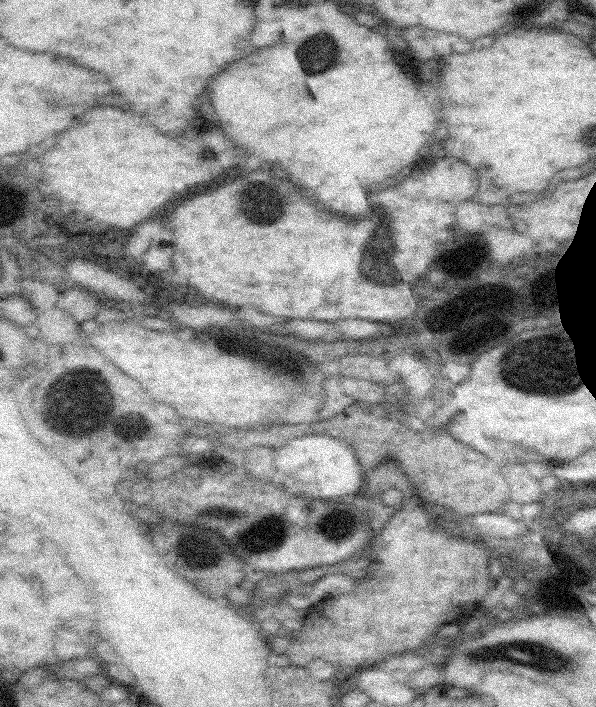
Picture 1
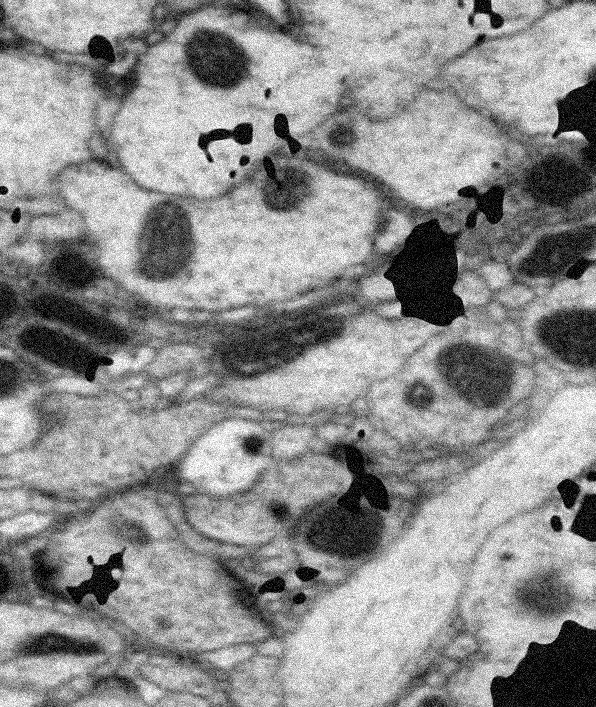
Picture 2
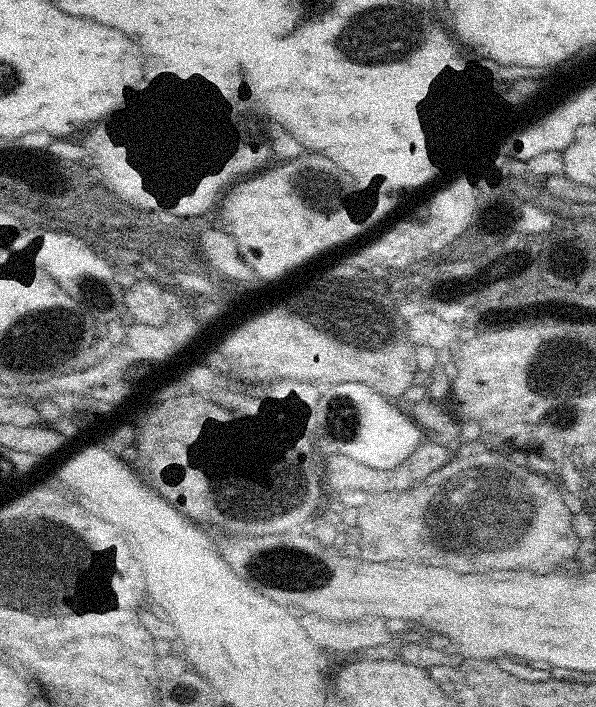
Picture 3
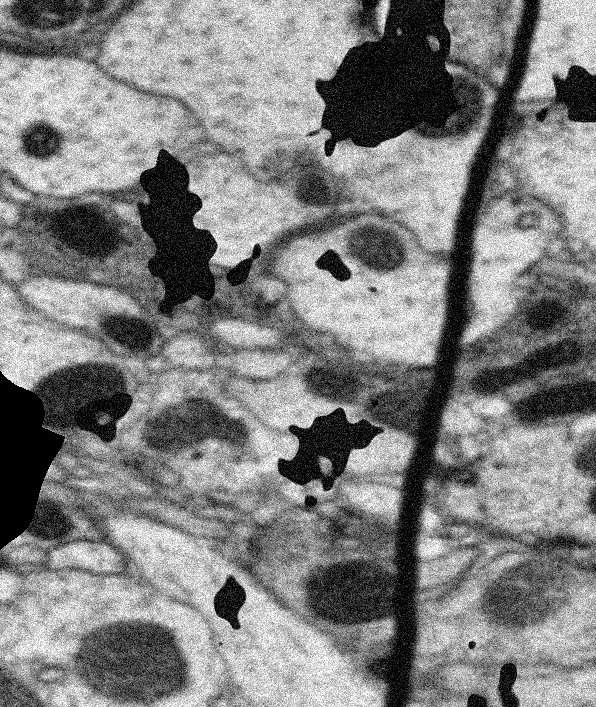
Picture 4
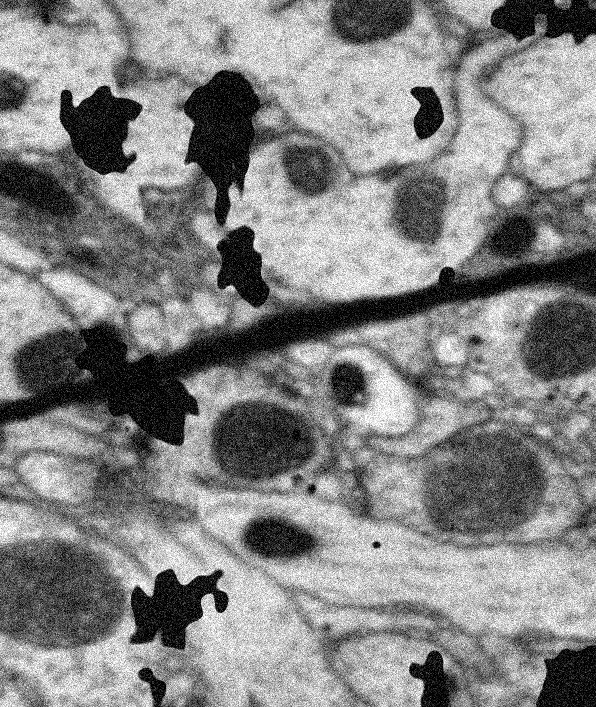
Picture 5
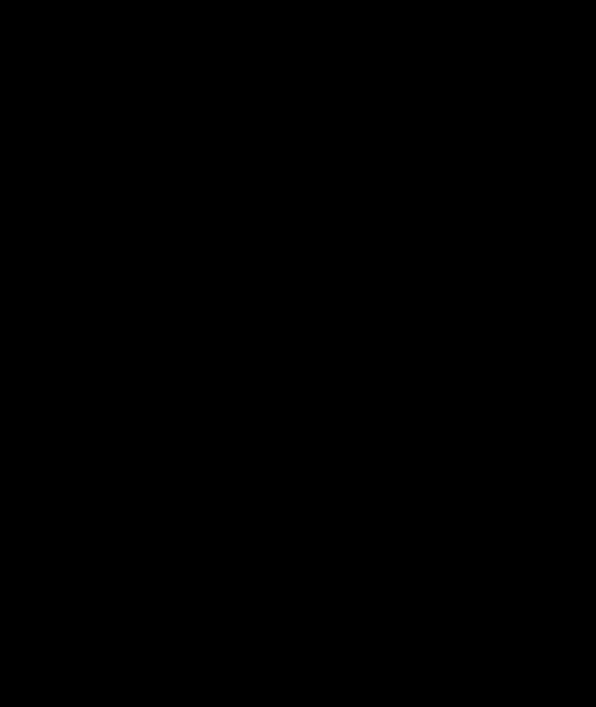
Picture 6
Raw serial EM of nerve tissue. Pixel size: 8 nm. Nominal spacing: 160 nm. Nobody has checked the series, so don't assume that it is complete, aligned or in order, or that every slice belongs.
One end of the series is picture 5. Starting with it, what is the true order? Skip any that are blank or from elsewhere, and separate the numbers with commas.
5, 3, 4, 2, 1

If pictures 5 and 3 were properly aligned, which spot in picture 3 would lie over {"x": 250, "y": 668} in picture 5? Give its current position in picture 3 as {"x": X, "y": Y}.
{"x": 252, "y": 691}

